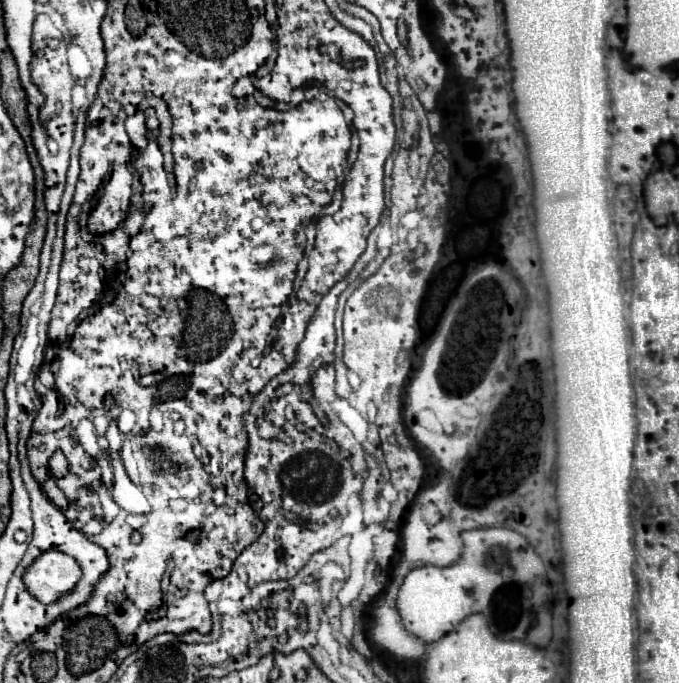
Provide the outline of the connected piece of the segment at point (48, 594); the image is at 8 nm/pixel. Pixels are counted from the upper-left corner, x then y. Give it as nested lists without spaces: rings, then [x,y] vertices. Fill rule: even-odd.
[[[46,551],[34,559],[22,581],[32,597],[40,603],[54,603],[64,593],[72,591],[72,587],[80,579],[80,565],[66,553]]]

